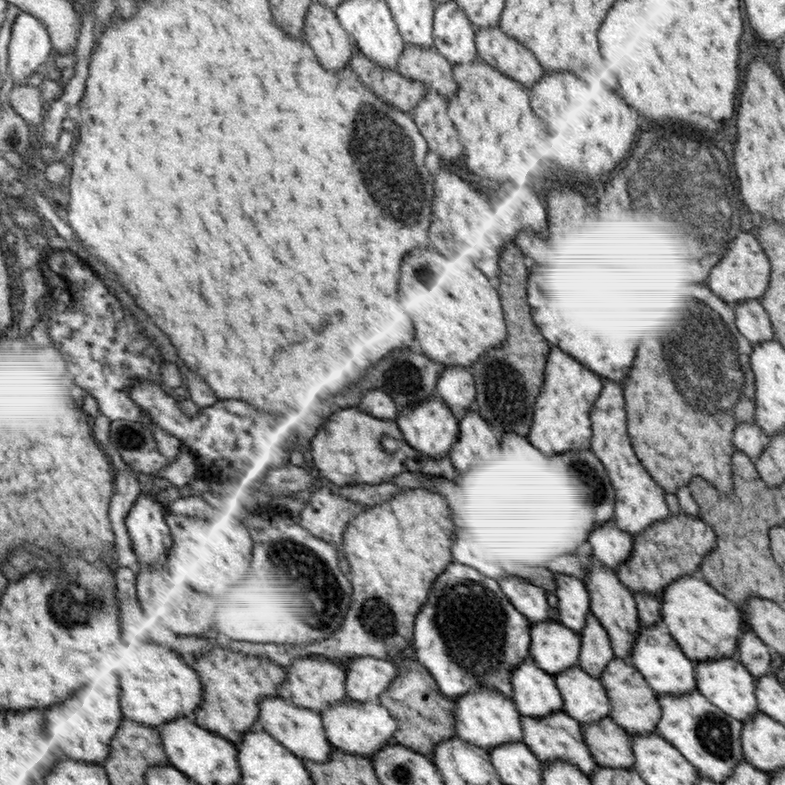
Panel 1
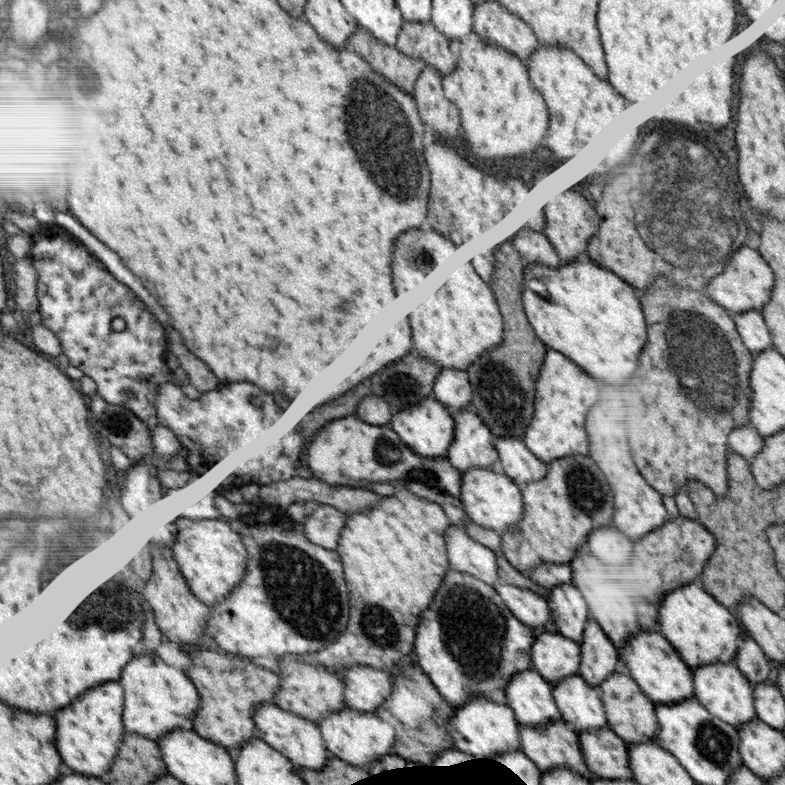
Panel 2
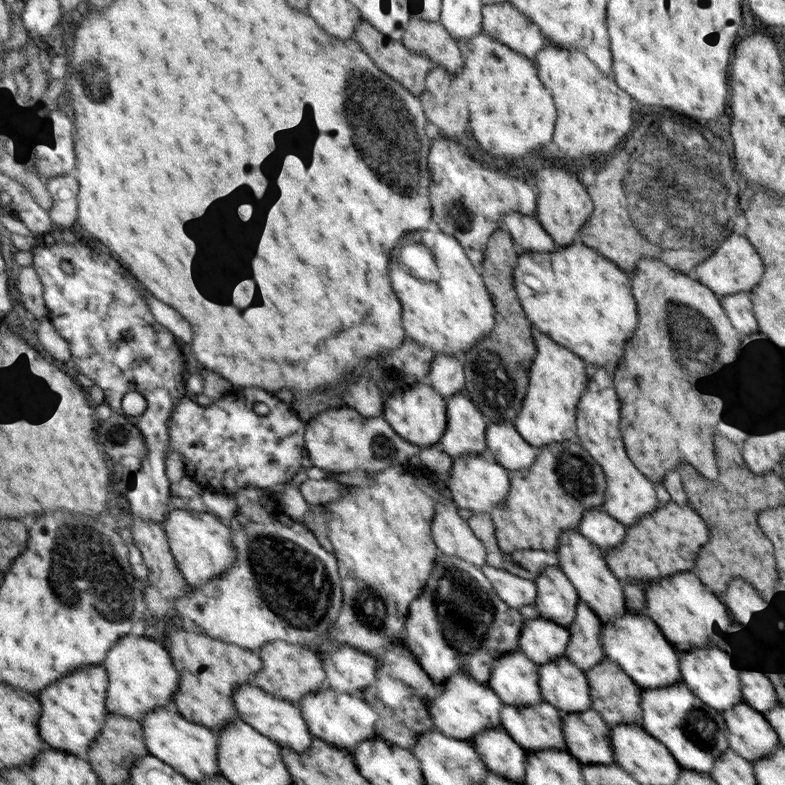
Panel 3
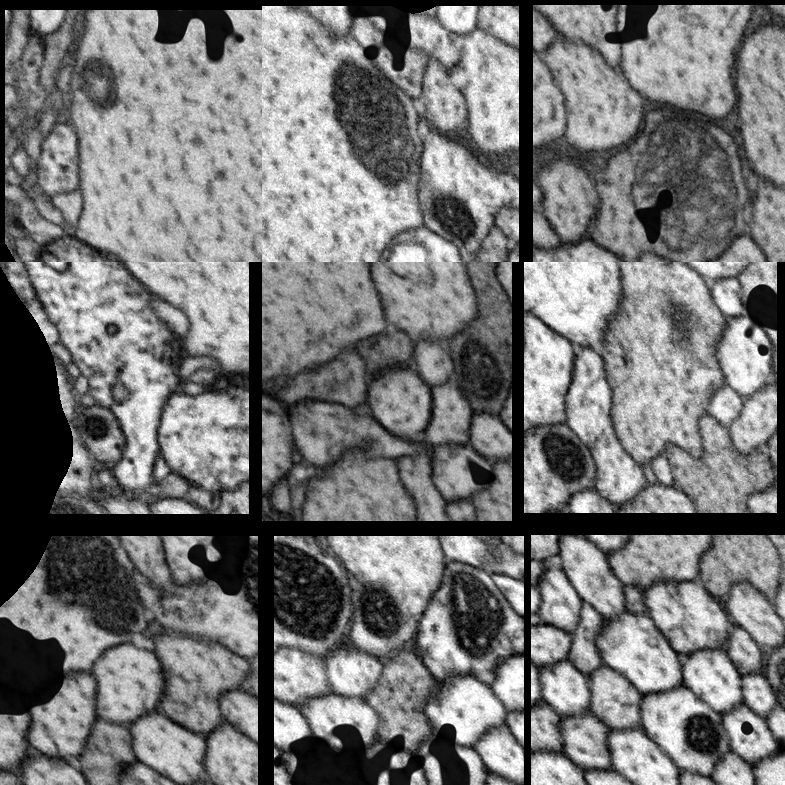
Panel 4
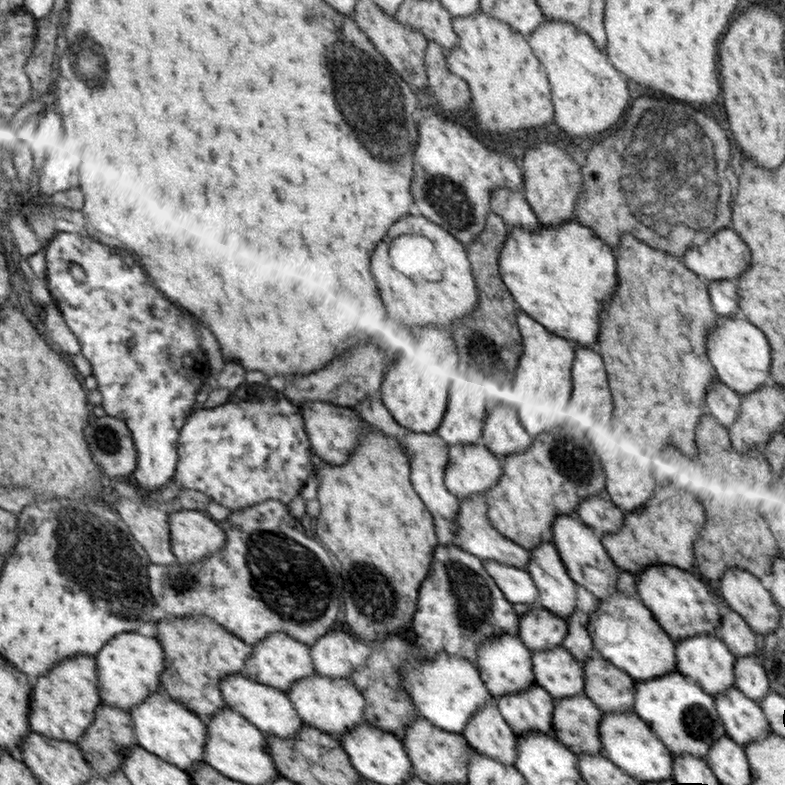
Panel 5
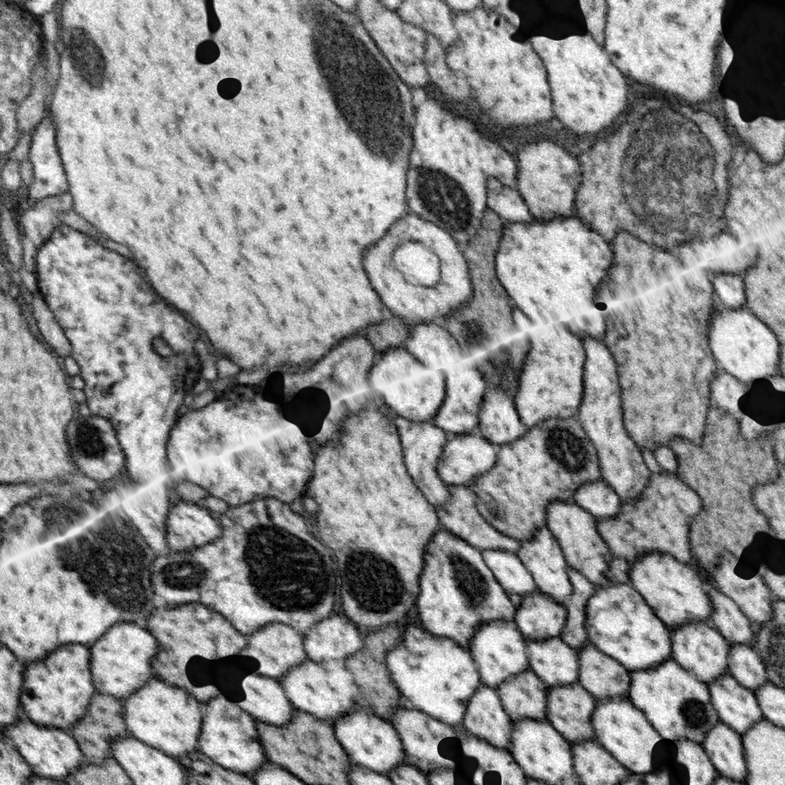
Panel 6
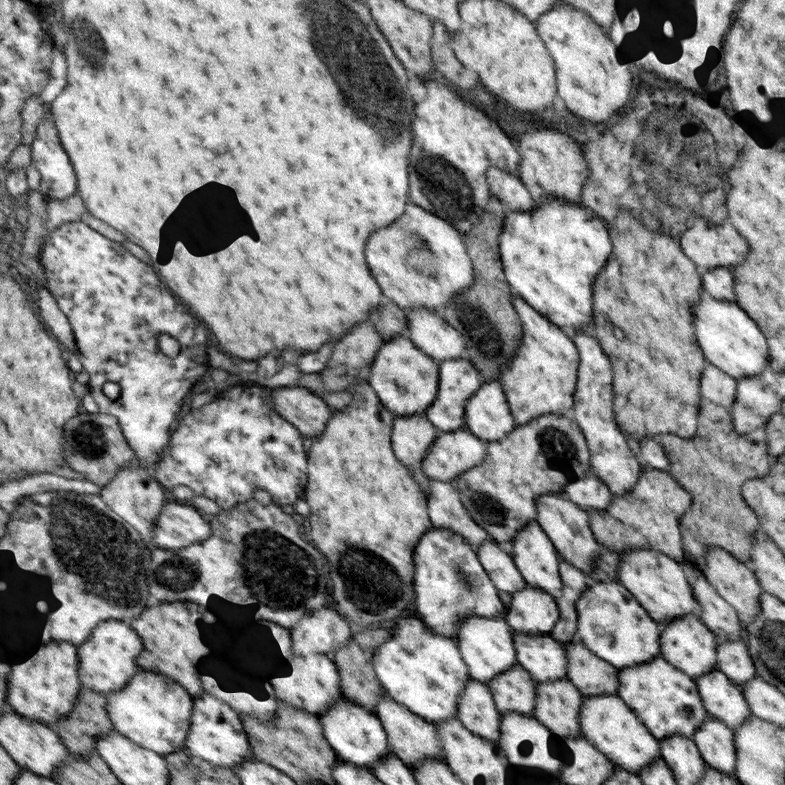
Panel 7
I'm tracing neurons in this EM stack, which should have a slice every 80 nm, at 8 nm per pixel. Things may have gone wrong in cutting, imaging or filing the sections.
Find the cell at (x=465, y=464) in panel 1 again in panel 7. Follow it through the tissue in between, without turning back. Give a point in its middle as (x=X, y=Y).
(x=458, y=379)

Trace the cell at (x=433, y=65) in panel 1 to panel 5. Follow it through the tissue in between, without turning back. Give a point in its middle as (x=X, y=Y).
(x=428, y=15)

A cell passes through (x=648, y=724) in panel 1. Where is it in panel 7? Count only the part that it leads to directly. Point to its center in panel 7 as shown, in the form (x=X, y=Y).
(x=591, y=676)

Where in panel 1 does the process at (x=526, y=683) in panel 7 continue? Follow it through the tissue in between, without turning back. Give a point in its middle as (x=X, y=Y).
(x=555, y=737)

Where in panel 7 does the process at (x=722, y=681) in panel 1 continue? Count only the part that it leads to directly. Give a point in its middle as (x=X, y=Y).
(x=689, y=646)

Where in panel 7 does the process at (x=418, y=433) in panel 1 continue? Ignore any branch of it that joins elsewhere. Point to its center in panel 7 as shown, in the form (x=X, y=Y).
(x=407, y=381)

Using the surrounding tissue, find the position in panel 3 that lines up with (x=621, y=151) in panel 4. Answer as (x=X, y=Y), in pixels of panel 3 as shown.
(x=612, y=146)

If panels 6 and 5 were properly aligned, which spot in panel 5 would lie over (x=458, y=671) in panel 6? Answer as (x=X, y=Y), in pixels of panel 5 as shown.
(x=457, y=676)

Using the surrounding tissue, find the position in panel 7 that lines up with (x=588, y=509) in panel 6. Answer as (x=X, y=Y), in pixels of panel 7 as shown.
(x=582, y=512)

